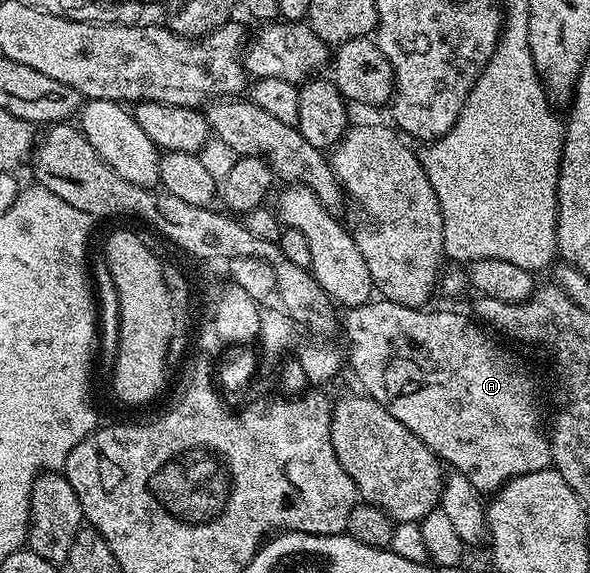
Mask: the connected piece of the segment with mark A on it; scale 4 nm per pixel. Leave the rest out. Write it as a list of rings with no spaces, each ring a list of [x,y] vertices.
[[[372,299],[366,305],[345,310],[344,333],[346,329],[346,337],[350,340],[348,365],[349,368],[350,365],[354,368],[359,383],[366,388],[363,389],[365,396],[370,397],[376,403],[380,403],[380,407],[384,407],[392,415],[392,419],[404,423],[404,427],[408,427],[408,431],[412,431],[412,435],[416,435],[416,439],[424,442],[437,455],[439,461],[449,466],[453,472],[464,475],[468,479],[468,483],[472,483],[472,487],[476,487],[476,491],[483,495],[497,493],[502,486],[520,475],[528,475],[541,469],[551,468],[550,439],[547,430],[545,428],[542,430],[542,413],[538,410],[538,389],[534,386],[529,371],[512,354],[505,353],[493,341],[495,338],[481,324],[475,323],[473,320],[470,322],[464,314],[426,312],[425,308],[409,309],[400,303],[392,303],[385,299]]]

